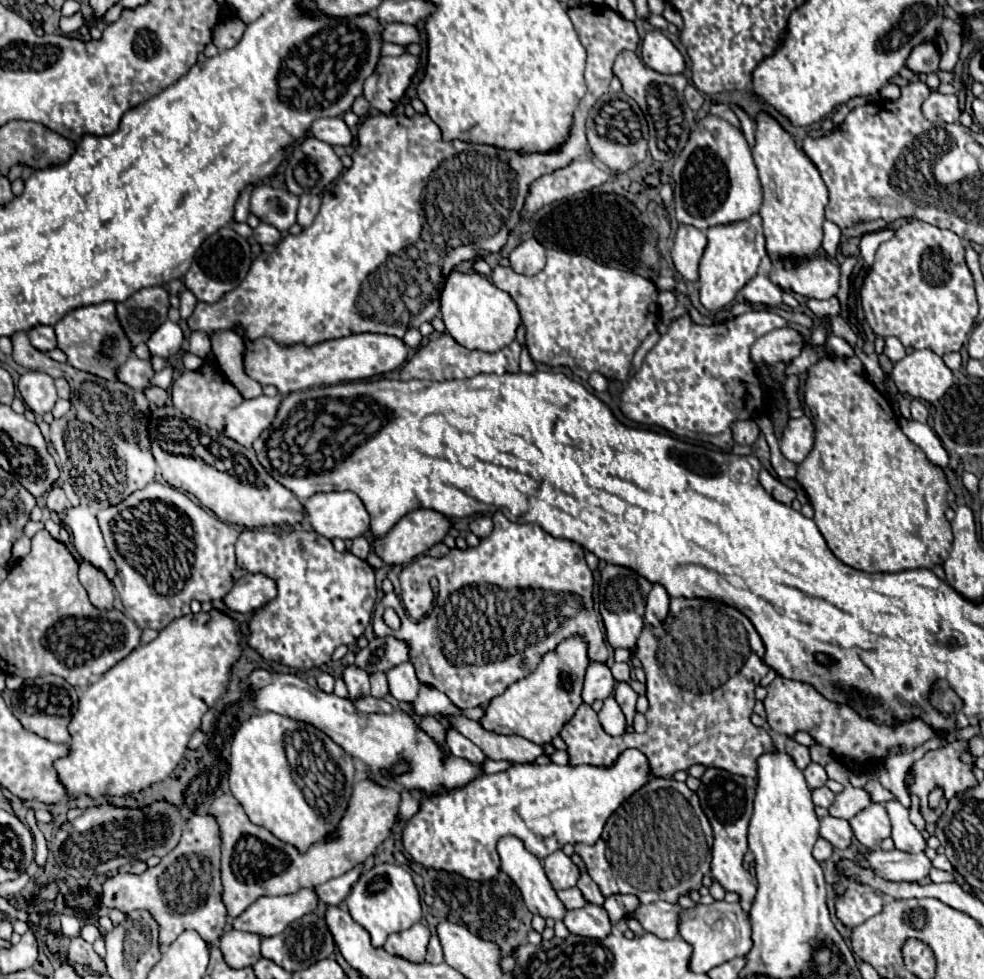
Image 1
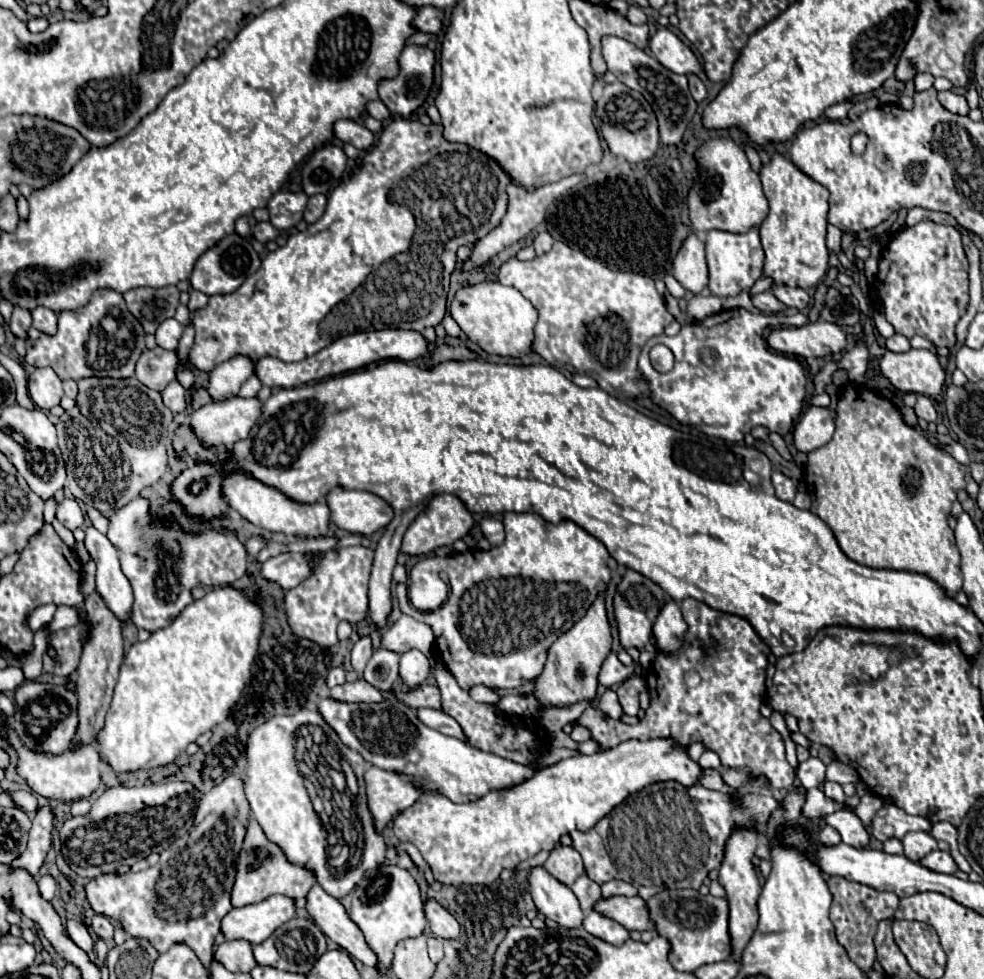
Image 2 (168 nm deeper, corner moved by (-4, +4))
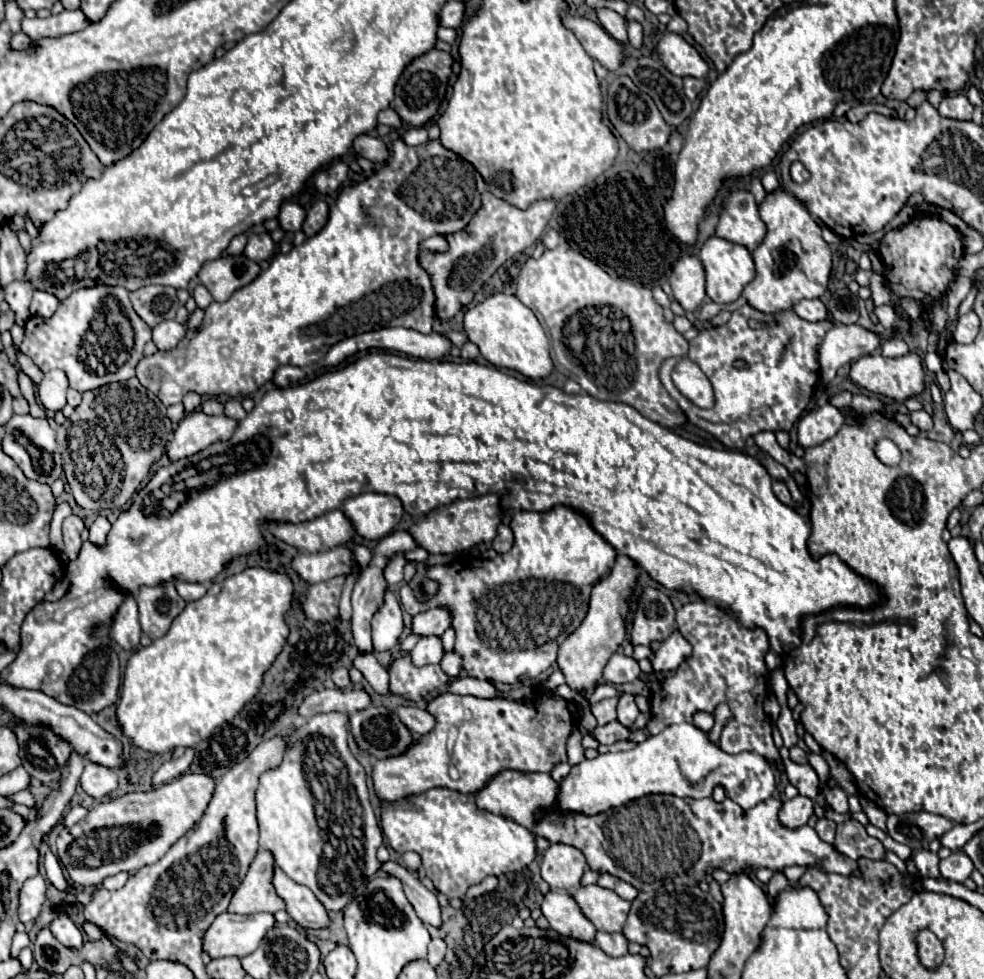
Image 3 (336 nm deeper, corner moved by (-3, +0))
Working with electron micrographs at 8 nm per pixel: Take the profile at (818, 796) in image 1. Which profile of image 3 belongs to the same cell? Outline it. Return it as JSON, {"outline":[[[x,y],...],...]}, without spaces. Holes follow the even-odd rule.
{"outline":[[[832,788],[826,792],[826,802],[838,812],[838,814],[846,814],[848,812],[848,796],[842,788]]]}

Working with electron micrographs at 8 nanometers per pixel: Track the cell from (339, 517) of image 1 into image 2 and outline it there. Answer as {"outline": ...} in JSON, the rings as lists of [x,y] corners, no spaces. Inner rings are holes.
{"outline":[[[335,486],[327,496],[331,522],[347,532],[369,536],[381,530],[393,516],[391,506],[365,490],[347,490]]]}

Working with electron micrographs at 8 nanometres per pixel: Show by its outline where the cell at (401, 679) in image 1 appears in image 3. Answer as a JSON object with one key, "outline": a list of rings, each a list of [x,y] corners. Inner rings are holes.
{"outline":[[[422,636],[414,650],[410,652],[410,656],[418,666],[424,666],[428,662],[440,662],[444,656],[442,640],[438,636]]]}

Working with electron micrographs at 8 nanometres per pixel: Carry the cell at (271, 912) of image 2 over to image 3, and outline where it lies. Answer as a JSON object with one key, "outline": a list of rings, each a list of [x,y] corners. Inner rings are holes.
{"outline":[[[222,912],[204,932],[202,948],[210,958],[236,956],[244,958],[260,944],[264,934],[274,926],[272,914],[230,914]]]}

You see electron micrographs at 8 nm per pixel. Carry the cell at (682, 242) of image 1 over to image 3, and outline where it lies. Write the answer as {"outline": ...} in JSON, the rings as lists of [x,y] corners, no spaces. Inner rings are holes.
{"outline":[[[684,256],[672,270],[670,276],[672,298],[686,310],[694,312],[706,300],[704,290],[704,268],[696,256]]]}

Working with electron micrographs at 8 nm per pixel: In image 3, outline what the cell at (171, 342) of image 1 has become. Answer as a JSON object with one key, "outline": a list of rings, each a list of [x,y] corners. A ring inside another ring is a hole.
{"outline":[[[164,320],[164,322],[156,324],[152,330],[154,344],[158,346],[158,350],[176,348],[178,342],[184,338],[184,334],[186,334],[186,326],[178,324],[176,320]]]}

